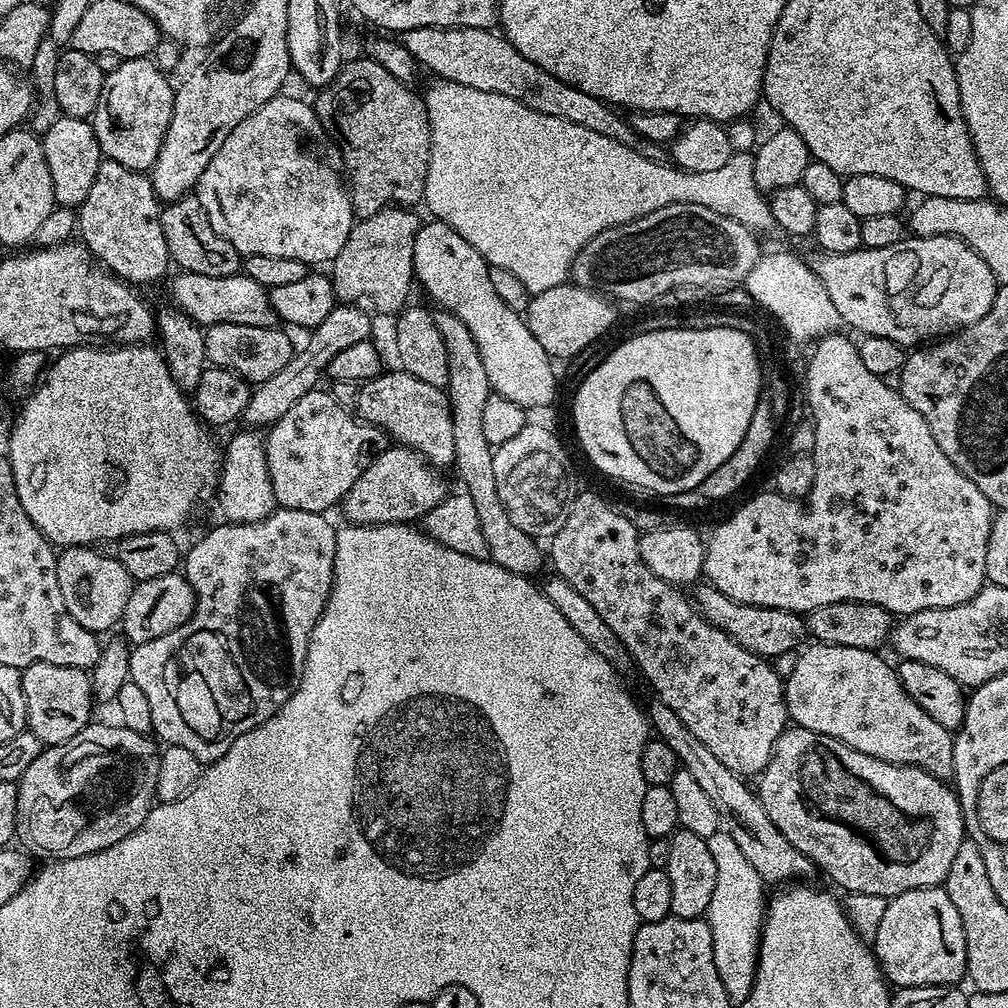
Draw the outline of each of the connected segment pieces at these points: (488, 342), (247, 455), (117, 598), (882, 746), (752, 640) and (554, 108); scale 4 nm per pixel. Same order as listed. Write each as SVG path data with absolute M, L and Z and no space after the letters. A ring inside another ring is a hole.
M432 218L421 223L418 234L414 238L414 280L417 285L424 287L424 292L436 303L437 309L445 312L452 312L470 328L470 334L474 336L474 342L478 344L478 354L482 354L482 366L486 366L486 378L490 378L490 386L495 395L502 398L510 398L510 402L518 402L525 410L540 408L543 404L548 404L556 396L556 372L552 369L554 365L553 357L542 350L538 338L530 334L528 321L521 313L510 310L502 298L498 298L498 293L494 291L493 284L490 283L490 266L450 226L446 226L438 219Z
M256 430L244 431L248 432L234 433L229 438L228 445L223 445L220 478L218 481L218 500L220 496L220 508L224 511L223 519L233 524L253 524L259 520L264 520L269 514L275 512L278 507L274 486L270 482L270 470L266 462L265 437Z
M68 546L57 555L58 586L62 586L62 598L66 598L66 610L74 614L78 626L104 634L107 628L116 628L126 610L126 602L132 593L132 576L115 555L107 556L92 546Z
M809 643L795 657L792 673L784 680L784 701L791 723L834 738L862 754L870 754L870 758L891 764L913 764L935 776L951 777L953 733L938 726L906 694L895 667L888 665L880 654L870 648Z
M707 582L697 583L691 589L690 599L695 604L696 611L706 618L706 622L722 630L722 634L738 642L738 646L759 656L773 658L772 656L784 656L787 652L795 653L805 643L806 620L801 613L778 610L770 606L750 606L742 602L734 602L734 598L726 598L722 590L718 590L713 584Z
M418 26L418 30L399 33L398 41L410 50L421 69L429 68L433 72L433 77L458 82L462 86L474 86L474 90L486 90L490 94L506 94L506 98L514 98L514 102L538 110L538 114L578 122L578 126L586 126L586 130L594 130L606 138L614 138L614 142L622 142L622 146L636 149L642 158L665 163L665 145L642 138L613 105L603 104L598 98L554 78L554 74L542 70L528 58L522 58L522 54L518 54L516 47L499 31L492 28Z

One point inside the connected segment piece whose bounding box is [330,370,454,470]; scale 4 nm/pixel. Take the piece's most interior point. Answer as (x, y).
(417, 415)

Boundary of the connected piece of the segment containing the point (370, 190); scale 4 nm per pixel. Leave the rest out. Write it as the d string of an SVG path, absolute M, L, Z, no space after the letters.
M367 58L352 60L314 99L316 116L329 137L336 136L340 152L344 155L344 168L348 171L346 187L352 197L352 210L357 217L373 216L378 210L393 206L416 206L424 199L426 170L430 162L430 122L423 95L411 92L403 80L394 78L386 66Z

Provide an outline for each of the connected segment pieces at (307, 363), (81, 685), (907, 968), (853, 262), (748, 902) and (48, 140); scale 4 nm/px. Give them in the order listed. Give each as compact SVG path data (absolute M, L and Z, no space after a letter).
M337 303L335 308L330 310L330 314L326 314L326 318L322 318L322 322L318 322L318 326L311 329L312 345L297 351L286 366L282 366L282 370L278 370L278 374L274 374L274 378L266 378L266 382L255 385L250 394L250 402L246 406L242 420L245 425L251 426L256 430L264 430L269 426L276 424L278 418L282 418L295 404L302 398L306 398L306 394L310 394L317 387L316 384L320 380L320 375L325 375L329 362L341 350L346 350L350 346L355 346L357 342L369 339L373 334L372 320L367 316L369 313L363 307Z
M34 662L21 671L20 677L28 711L26 728L38 737L41 745L51 746L66 742L93 719L92 677L85 669L54 666L50 662Z
M943 887L906 890L906 894L891 897L874 937L874 951L884 979L896 988L956 986L968 970L962 918Z
M909 235L894 242L894 246L882 246L882 250L862 246L850 254L826 252L811 257L810 263L814 274L818 274L826 286L826 294L830 294L830 302L834 302L834 310L838 310L845 325L857 328L857 333L866 336L890 338L890 342L898 342L905 350L974 326L974 322L990 310L998 287L990 266L986 266L977 252L957 236Z
M726 830L710 834L707 840L710 846L710 854L714 858L714 867L718 870L718 878L714 878L714 894L710 897L710 906L706 913L706 919L712 937L714 938L714 962L718 966L718 974L726 986L726 994L739 1002L745 1000L750 994L752 983L756 977L756 957L760 954L760 929L764 926L766 915L766 885L764 879L750 866L750 862L742 854L742 850L734 843L734 838Z
M63 114L57 117L57 120L42 132L46 166L50 166L50 180L54 182L57 205L76 210L86 198L86 194L90 194L90 186L94 186L94 178L98 174L102 159L100 147L88 120L79 120Z

